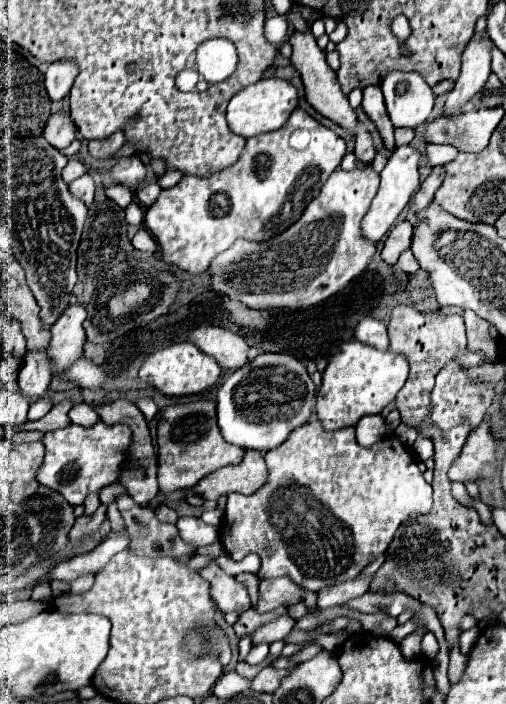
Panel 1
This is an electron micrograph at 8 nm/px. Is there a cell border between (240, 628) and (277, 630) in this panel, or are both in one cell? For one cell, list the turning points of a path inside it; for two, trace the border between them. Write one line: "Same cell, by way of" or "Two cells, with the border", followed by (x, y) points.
Two cells, with the border (251, 635), (259, 626), (268, 624), (279, 616), (287, 615)

